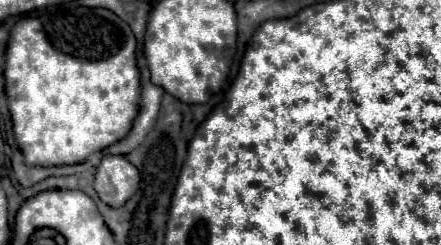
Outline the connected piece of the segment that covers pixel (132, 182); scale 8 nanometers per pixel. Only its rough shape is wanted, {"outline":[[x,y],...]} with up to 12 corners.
{"outline":[[105,156],[95,192],[121,208],[137,192],[139,170],[125,156]]}

